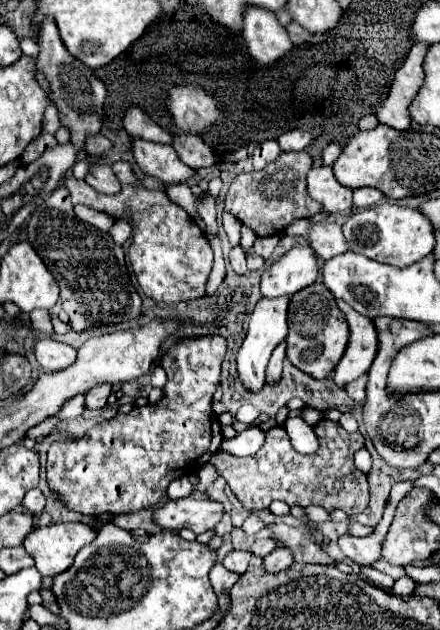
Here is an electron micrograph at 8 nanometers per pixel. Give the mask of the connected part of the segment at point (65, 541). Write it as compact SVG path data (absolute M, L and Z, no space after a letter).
M86 523L42 525L24 539L24 549L32 555L40 575L54 577L66 571L76 553L94 537L96 531Z

